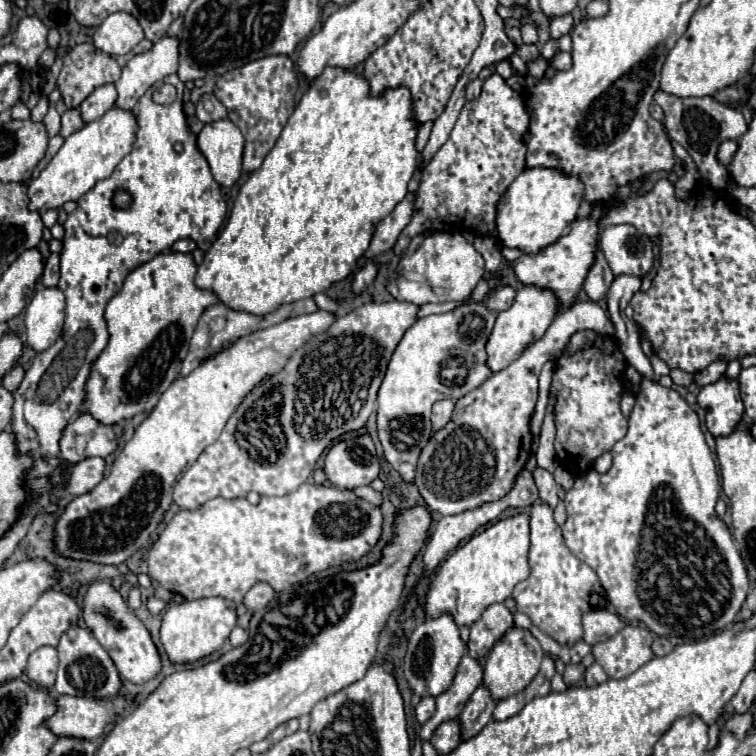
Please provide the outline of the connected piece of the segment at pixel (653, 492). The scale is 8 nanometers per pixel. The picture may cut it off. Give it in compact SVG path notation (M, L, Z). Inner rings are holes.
M644 378L642 386L636 394L636 406L630 414L628 420L628 432L622 440L618 440L612 448L612 466L606 474L598 474L596 470L590 470L582 476L576 478L574 486L566 492L564 504L566 504L566 524L562 528L562 536L564 542L568 546L568 550L582 562L586 562L600 578L602 586L608 592L608 600L610 604L616 608L618 616L622 616L624 620L640 620L644 622L654 634L658 636L680 636L680 638L688 638L688 640L700 640L704 636L712 636L714 632L724 630L728 624L732 624L732 620L736 618L736 614L742 608L742 602L748 596L748 590L752 586L748 572L744 568L744 560L740 556L740 552L734 546L734 540L730 536L730 530L726 526L726 522L722 518L716 516L716 500L720 496L720 482L718 482L718 470L715 463L714 454L712 454L704 434L700 430L700 420L696 416L696 412L692 412L692 416L688 416L690 406L686 404L686 400L672 388L664 388L654 380Z

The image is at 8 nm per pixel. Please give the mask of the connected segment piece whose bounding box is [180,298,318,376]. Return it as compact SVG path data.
M306 298L306 300L296 300L292 304L282 304L280 308L276 308L276 312L270 312L268 316L252 316L248 312L236 312L224 304L214 304L210 306L198 326L196 326L196 332L192 336L192 342L190 342L190 350L188 350L188 356L184 358L184 364L182 364L182 370L180 370L180 376L188 376L196 366L200 366L204 360L208 360L210 356L218 354L220 350L228 348L232 342L236 342L238 338L242 336L248 336L250 332L256 332L256 330L262 330L262 328L268 328L268 326L274 326L286 318L292 318L292 316L300 316L300 314L310 314L310 312L316 312L318 306L314 304L312 298Z

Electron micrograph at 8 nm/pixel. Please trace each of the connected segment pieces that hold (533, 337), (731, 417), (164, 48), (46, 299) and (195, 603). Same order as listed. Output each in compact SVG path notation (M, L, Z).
M524 286L518 290L514 304L504 310L498 312L494 330L486 342L486 364L492 372L500 372L502 368L506 368L508 364L512 364L530 344L534 344L536 340L540 340L544 336L544 332L548 330L548 326L552 324L554 316L558 314L558 300L554 296L552 290L540 290L536 286Z
M722 376L714 384L702 386L698 404L706 412L706 426L714 436L726 436L742 420L744 406L738 390L738 380Z
M164 36L148 52L136 54L122 68L122 76L116 82L118 106L130 110L136 106L140 96L154 84L170 74L176 74L180 58L178 38Z
M40 288L26 306L26 338L36 352L44 352L60 338L64 306L66 302L60 288Z
M222 596L186 600L186 602L168 606L160 628L160 638L168 658L172 662L194 662L220 650L224 640L228 640L232 628L236 626L236 618L238 618L236 604Z

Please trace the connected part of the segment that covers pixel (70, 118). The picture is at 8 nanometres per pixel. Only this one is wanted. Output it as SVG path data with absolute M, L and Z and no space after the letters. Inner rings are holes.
M66 110L62 114L62 128L60 128L60 136L68 138L72 132L80 130L84 126L82 118L80 118L80 110Z

